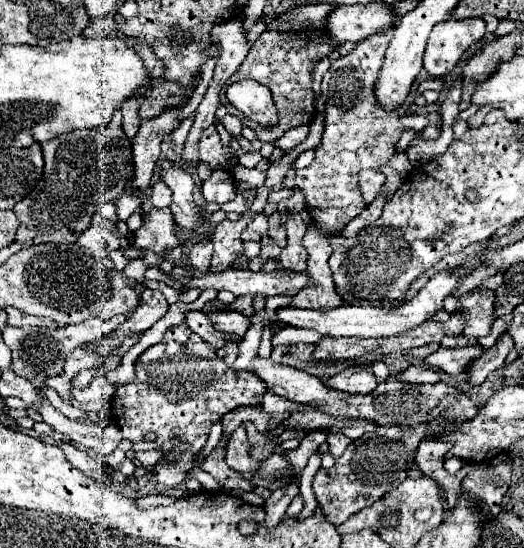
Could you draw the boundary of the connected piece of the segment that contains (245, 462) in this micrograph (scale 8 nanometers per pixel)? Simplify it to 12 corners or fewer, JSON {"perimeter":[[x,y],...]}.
{"perimeter":[[240,427],[226,447],[226,463],[236,471],[258,471],[248,455],[248,435]]}

